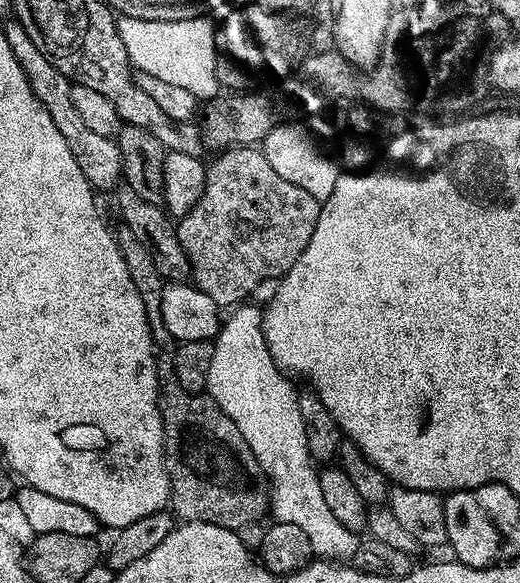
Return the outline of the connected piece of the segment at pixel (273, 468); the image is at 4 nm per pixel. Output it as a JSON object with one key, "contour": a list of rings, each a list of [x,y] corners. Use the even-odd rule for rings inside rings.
{"contour":[[[243,304],[232,309],[226,315],[225,321],[220,325],[218,334],[213,339],[213,360],[209,363],[209,380],[206,393],[211,399],[237,424],[237,432],[249,444],[257,464],[267,474],[271,487],[271,504],[269,514],[276,522],[297,524],[297,528],[305,531],[309,536],[311,553],[319,560],[334,560],[340,564],[350,563],[351,557],[357,552],[361,541],[356,531],[345,528],[332,510],[325,504],[325,496],[321,496],[319,483],[319,470],[309,452],[309,444],[305,440],[305,423],[301,421],[301,408],[299,407],[299,394],[291,387],[292,379],[277,368],[273,356],[269,356],[269,344],[265,344],[263,335],[263,310],[260,307]]]}

